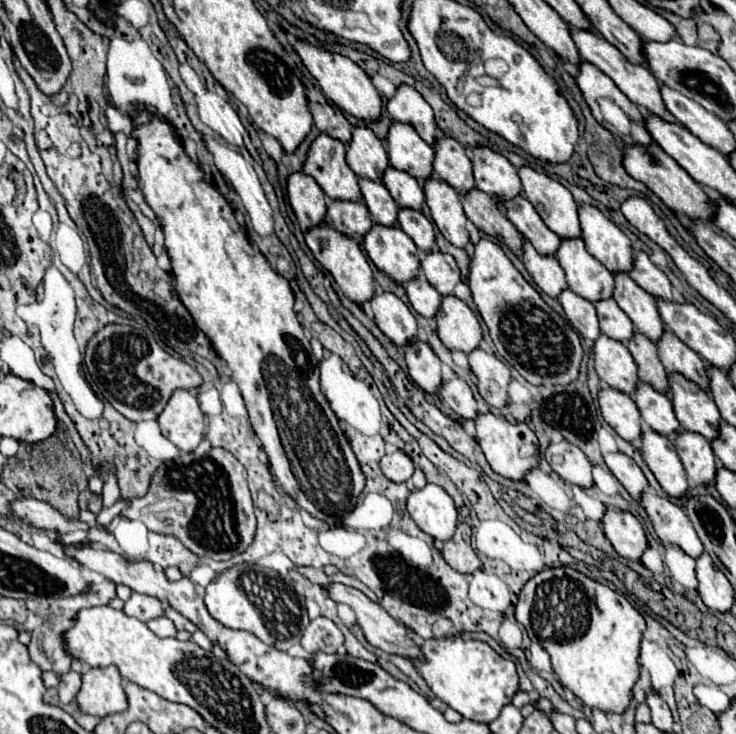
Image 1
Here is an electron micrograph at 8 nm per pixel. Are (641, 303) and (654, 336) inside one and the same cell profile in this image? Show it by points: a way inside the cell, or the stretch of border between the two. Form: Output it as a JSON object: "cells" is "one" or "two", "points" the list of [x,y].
{"cells":"one","points":[[649,312]]}

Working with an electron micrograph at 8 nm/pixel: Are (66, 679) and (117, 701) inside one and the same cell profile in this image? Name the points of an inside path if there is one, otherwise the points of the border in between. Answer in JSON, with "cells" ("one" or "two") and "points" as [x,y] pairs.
{"cells":"two","points":[[74,704],[75,698],[77,697],[77,692],[79,692],[79,690],[81,689],[82,674]]}

